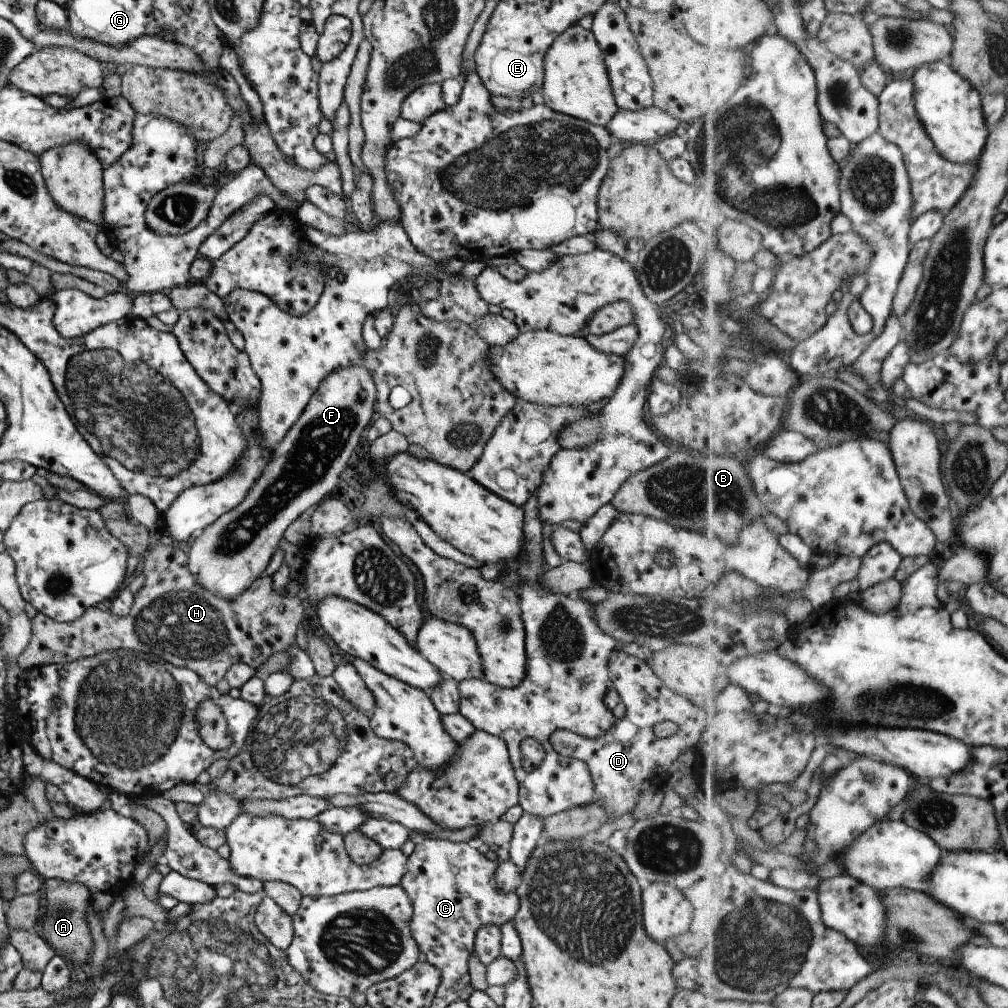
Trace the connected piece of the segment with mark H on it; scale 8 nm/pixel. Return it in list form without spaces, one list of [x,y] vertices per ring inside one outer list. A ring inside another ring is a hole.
[[[132,494],[125,499],[126,516],[138,525],[143,525],[148,533],[147,549],[140,561],[143,564],[143,578],[145,583],[133,595],[133,604],[127,616],[117,617],[111,612],[103,612],[97,606],[87,608],[77,620],[61,623],[49,620],[40,613],[30,620],[30,640],[25,650],[17,656],[17,668],[22,671],[43,664],[64,664],[73,662],[82,657],[95,656],[99,652],[125,649],[126,651],[151,654],[162,661],[169,662],[175,667],[189,668],[195,672],[205,684],[215,687],[215,684],[224,678],[225,672],[236,664],[244,663],[247,667],[257,669],[260,665],[277,652],[287,650],[294,642],[295,632],[299,622],[305,618],[304,609],[298,596],[277,594],[271,587],[271,576],[262,575],[253,580],[253,584],[241,592],[233,600],[221,600],[195,584],[193,576],[186,566],[186,556],[174,548],[169,541],[161,539],[159,532],[159,515],[153,503],[139,494]]]

